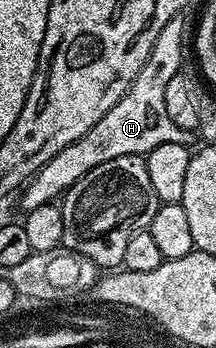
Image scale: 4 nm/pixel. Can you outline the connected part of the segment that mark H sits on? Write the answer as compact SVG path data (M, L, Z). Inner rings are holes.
M177 17L162 25L162 33L154 40L154 49L150 49L150 57L142 65L138 77L126 89L124 96L109 109L82 137L66 145L66 149L53 151L50 158L45 159L42 166L37 167L20 195L21 212L27 213L38 209L43 203L56 203L72 186L90 169L98 169L98 165L106 165L106 161L114 161L114 157L127 155L147 156L149 151L158 149L158 145L167 143L191 144L193 132L178 129L174 121L170 121L170 113L166 113L166 81L174 77L186 52L184 46L183 18Z

